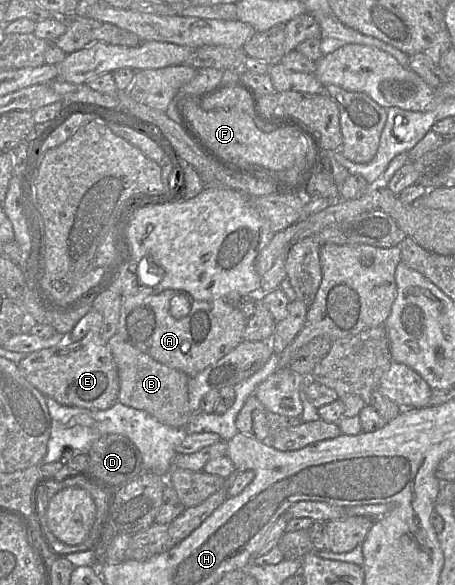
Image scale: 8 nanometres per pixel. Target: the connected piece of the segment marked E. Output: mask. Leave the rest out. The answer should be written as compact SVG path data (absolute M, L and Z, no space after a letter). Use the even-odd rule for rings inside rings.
M89 331L81 340L67 345L56 345L27 354L17 366L31 385L61 405L105 410L118 401L117 366L99 331Z

